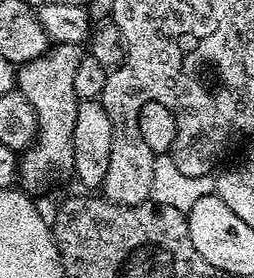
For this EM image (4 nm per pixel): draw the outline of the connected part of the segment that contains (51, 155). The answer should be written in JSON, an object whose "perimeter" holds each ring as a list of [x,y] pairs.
{"perimeter":[[[54,44],[46,49],[46,55],[32,58],[32,62],[21,65],[16,72],[16,88],[28,98],[28,102],[34,108],[38,119],[38,134],[34,143],[21,153],[18,160],[17,179],[22,180],[21,187],[27,193],[42,192],[61,180],[71,179],[74,176],[74,131],[76,130],[76,110],[80,101],[76,98],[76,89],[72,83],[72,77],[76,74],[76,66],[80,66],[83,49],[76,44]]]}

